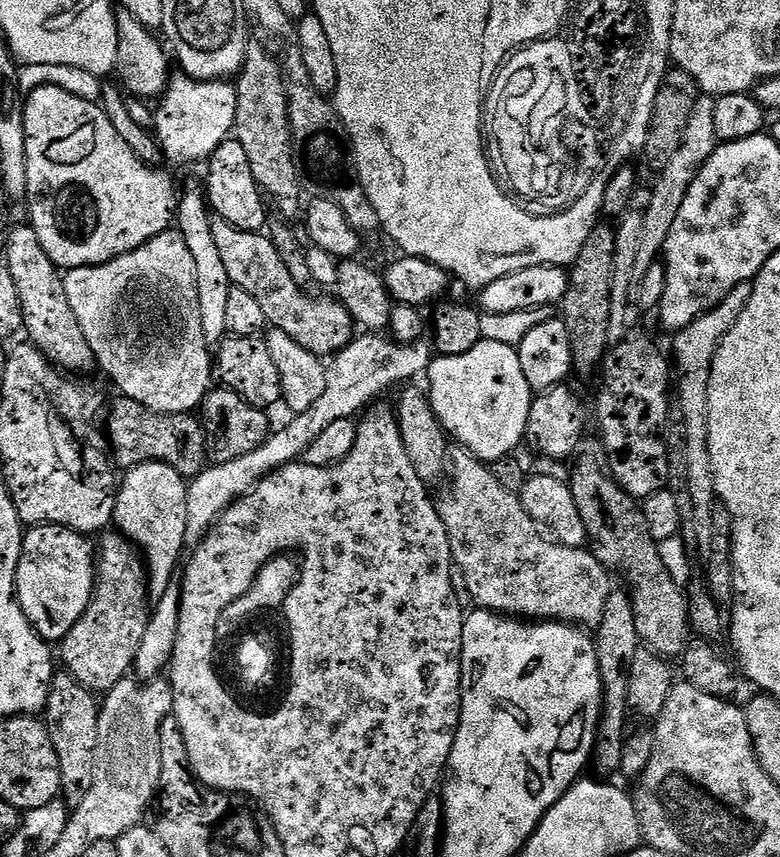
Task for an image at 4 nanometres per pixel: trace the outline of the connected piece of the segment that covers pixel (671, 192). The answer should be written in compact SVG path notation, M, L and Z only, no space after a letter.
M701 94L694 102L694 110L690 113L690 122L686 122L686 130L682 134L678 150L674 150L672 157L659 169L660 177L657 178L656 185L651 185L652 197L647 208L643 209L642 242L638 242L638 258L634 261L632 272L633 281L640 282L650 266L657 263L658 257L663 253L670 226L677 217L682 198L686 196L686 190L718 146L714 120L715 104L715 99L708 94Z

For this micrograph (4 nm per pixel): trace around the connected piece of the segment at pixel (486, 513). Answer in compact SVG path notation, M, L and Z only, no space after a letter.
M467 450L459 451L453 451L450 456L452 496L439 501L438 507L448 531L452 559L459 571L460 568L464 571L464 584L469 594L480 603L477 605L497 614L519 614L524 618L539 618L544 622L571 622L576 626L599 625L606 610L606 602L614 590L614 584L608 581L609 569L589 549L587 552L587 547L565 544L549 535L521 504L519 495L507 492L497 482L485 461Z

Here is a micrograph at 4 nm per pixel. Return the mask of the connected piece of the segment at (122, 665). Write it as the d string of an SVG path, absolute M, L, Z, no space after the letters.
M115 535L103 537L104 549L98 552L98 583L92 603L62 641L63 667L96 694L107 693L133 671L150 617L146 565L141 553L123 535Z

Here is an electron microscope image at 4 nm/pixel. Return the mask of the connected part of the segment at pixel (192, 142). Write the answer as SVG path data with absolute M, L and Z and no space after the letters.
M183 74L173 77L165 89L156 114L157 141L163 155L172 160L209 159L213 151L235 129L237 92L229 81L215 80L197 82Z

